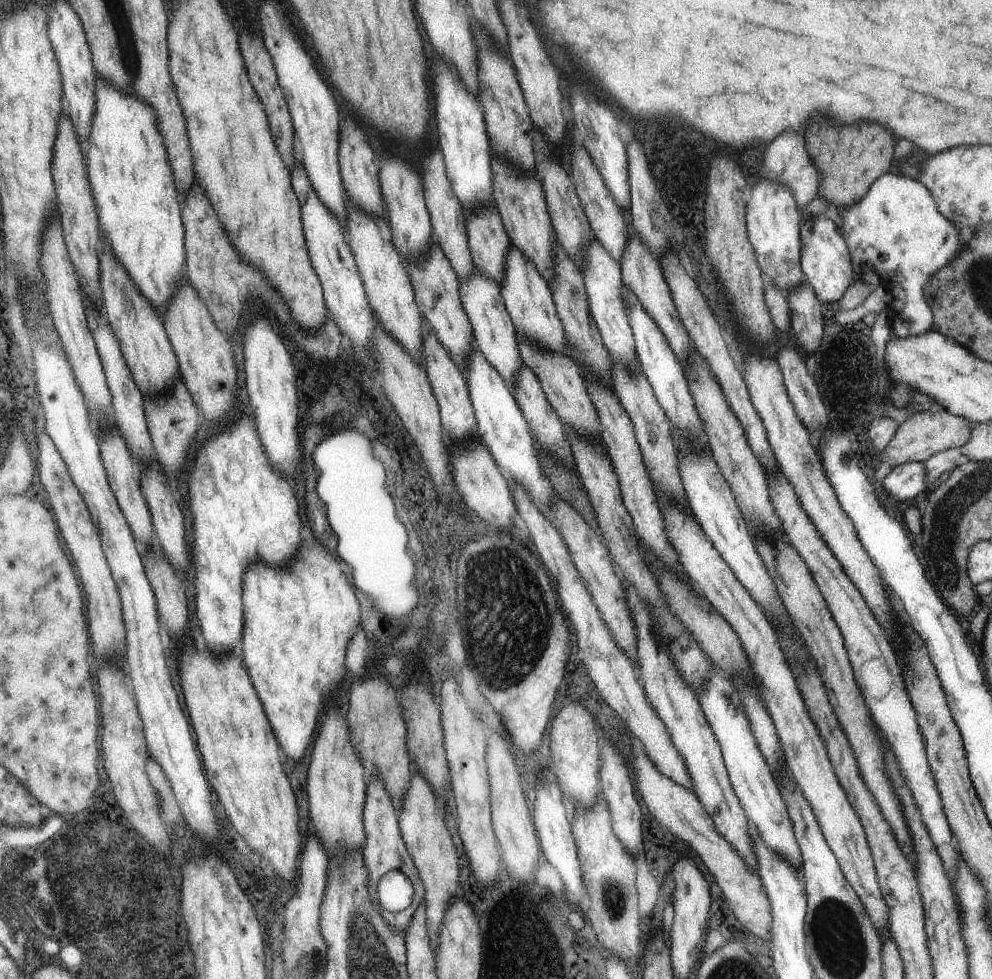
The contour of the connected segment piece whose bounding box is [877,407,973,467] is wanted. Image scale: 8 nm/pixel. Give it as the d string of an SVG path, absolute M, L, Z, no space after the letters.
M942 407L920 411L899 424L896 434L884 450L877 451L881 461L888 460L892 467L912 462L926 462L928 458L943 450L961 447L971 440L973 424L966 418L953 415Z

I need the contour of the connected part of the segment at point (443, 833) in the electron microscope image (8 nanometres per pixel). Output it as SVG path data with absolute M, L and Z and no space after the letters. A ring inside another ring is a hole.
M416 772L412 774L411 785L408 786L400 807L398 807L399 827L406 840L407 850L419 868L418 874L424 883L424 904L427 907L427 922L431 932L432 948L438 946L440 926L447 914L448 904L454 896L462 896L462 888L458 886L458 864L456 864L456 850L452 838L444 824L444 814L434 798L434 790L427 778Z

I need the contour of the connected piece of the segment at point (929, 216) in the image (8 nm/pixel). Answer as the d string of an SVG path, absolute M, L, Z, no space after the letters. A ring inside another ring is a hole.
M898 172L883 174L860 202L838 211L851 249L855 279L864 266L872 266L880 275L881 286L892 296L884 312L892 332L900 338L927 333L935 324L935 313L924 290L932 274L954 261L962 249L954 222L940 212L934 195L923 183Z

